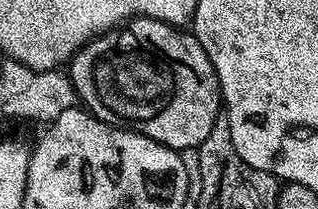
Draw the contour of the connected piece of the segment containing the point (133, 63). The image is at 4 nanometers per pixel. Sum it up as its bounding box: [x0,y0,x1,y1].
[68,17,223,151]

